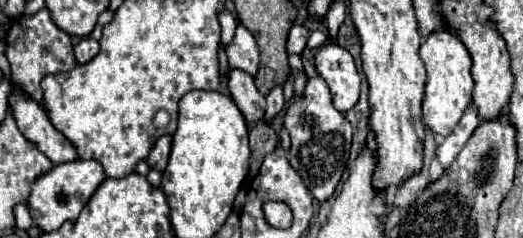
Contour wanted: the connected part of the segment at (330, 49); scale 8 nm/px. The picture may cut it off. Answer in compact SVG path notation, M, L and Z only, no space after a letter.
M336 43L322 45L316 51L316 71L330 87L334 107L340 113L350 111L358 103L360 75L352 55Z

